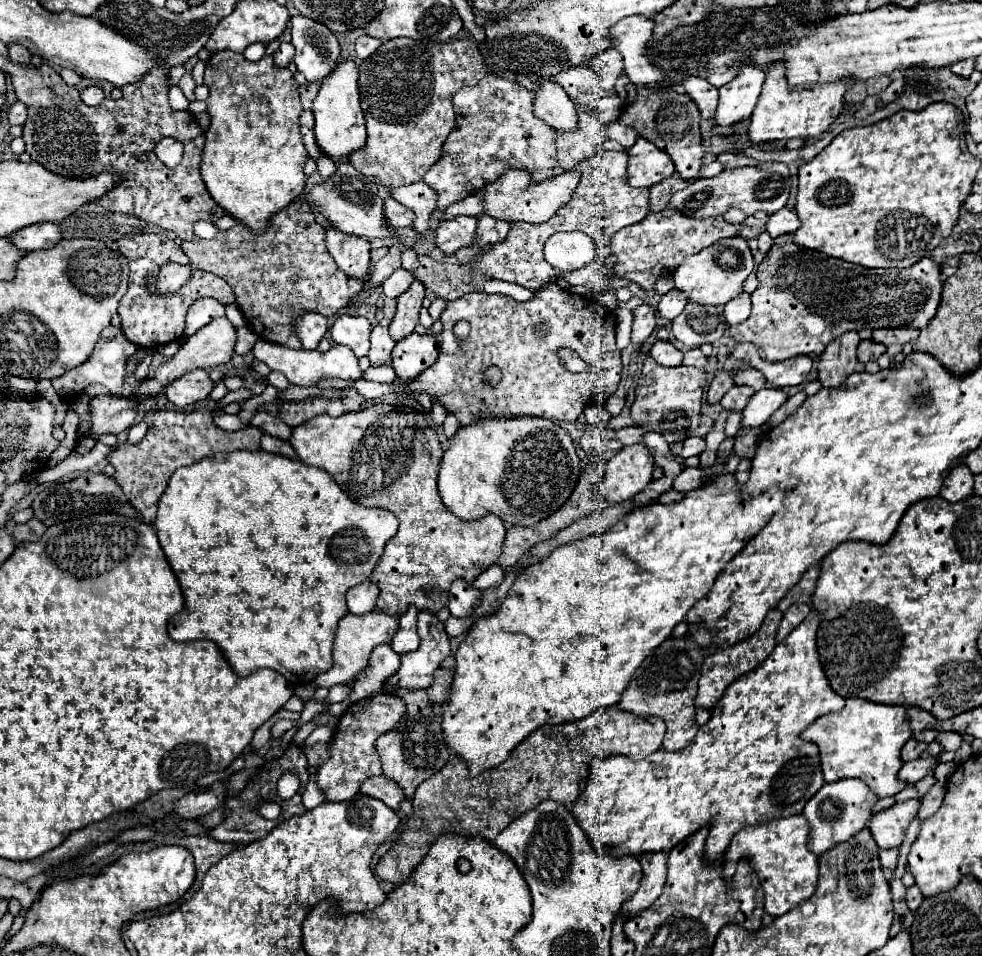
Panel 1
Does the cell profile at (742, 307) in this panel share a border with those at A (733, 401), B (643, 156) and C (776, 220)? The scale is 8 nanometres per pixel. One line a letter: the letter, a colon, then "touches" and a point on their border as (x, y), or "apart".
A: apart
B: apart
C: apart

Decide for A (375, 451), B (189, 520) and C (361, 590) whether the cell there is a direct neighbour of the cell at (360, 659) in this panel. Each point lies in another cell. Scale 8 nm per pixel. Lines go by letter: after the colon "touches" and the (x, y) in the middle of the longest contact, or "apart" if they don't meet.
A: touches (386, 613)
B: touches (332, 649)
C: touches (360, 614)

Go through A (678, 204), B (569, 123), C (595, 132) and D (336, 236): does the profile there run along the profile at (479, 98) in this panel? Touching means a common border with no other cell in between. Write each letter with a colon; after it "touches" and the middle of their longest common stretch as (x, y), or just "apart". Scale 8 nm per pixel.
A: apart
B: touches (537, 116)
C: touches (555, 148)
D: apart

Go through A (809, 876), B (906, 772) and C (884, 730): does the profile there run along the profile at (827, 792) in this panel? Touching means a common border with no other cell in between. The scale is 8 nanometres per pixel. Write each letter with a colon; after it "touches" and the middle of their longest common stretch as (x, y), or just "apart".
A: touches (807, 835)
B: apart
C: touches (860, 780)

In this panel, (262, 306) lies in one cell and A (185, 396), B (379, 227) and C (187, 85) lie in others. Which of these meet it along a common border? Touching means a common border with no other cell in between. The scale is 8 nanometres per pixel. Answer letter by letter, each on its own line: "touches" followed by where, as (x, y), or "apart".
A: apart
B: touches (306, 204)
C: apart

